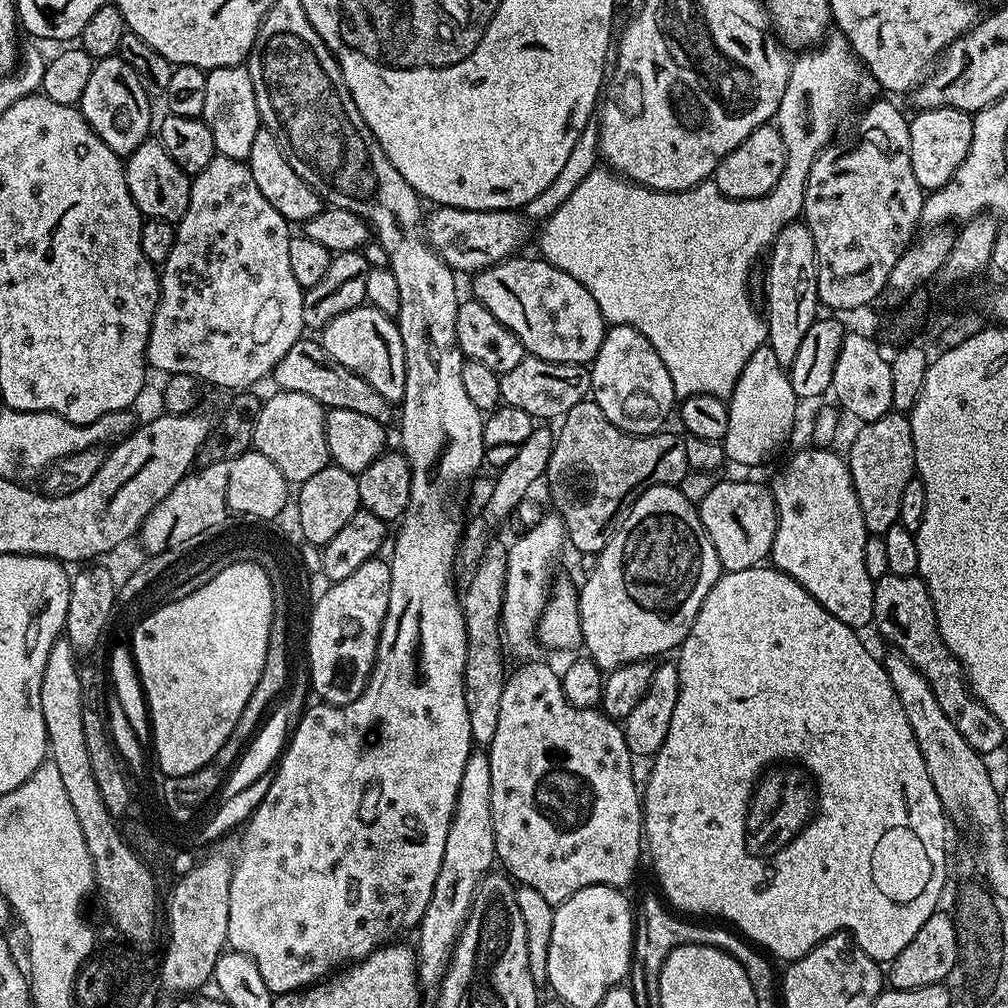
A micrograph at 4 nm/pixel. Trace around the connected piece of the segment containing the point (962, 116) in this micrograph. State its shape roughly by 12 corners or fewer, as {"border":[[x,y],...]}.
{"border":[[957,108],[911,117],[918,186],[954,178],[970,150],[973,117]]}

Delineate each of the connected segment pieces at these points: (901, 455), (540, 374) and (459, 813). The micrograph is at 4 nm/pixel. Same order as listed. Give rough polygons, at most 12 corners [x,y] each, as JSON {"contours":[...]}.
{"contours":[[[911,419],[861,423],[846,459],[869,534],[898,523]],[[525,354],[500,373],[500,398],[536,422],[589,399],[583,364]],[[490,762],[462,770],[442,866],[414,944],[425,989],[444,979],[480,879],[497,859]]]}

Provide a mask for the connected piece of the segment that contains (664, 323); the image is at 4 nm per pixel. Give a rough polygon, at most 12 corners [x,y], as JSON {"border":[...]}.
{"border":[[829,31],[791,61],[764,196],[597,166],[539,255],[728,398],[766,344],[752,263],[880,83]]}

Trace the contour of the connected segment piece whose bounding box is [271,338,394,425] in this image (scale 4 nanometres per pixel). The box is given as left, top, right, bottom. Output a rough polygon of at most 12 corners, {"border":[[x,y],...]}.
{"border":[[319,339],[286,350],[271,379],[325,409],[387,425],[393,405],[326,354]]}

